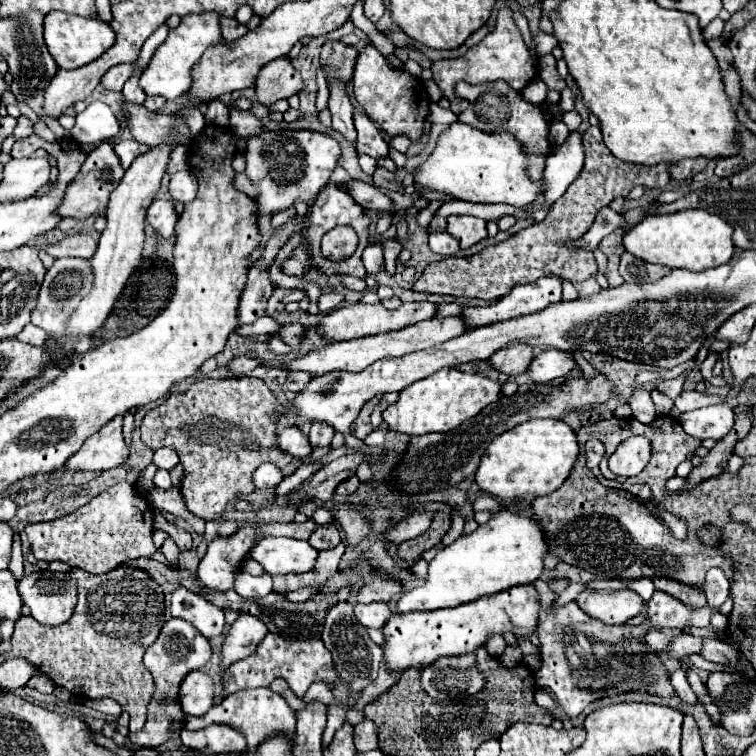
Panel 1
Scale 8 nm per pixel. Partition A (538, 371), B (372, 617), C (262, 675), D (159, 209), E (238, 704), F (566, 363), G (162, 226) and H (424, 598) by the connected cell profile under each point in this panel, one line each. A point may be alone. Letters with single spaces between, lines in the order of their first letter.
A F
B
C
D G
E
H

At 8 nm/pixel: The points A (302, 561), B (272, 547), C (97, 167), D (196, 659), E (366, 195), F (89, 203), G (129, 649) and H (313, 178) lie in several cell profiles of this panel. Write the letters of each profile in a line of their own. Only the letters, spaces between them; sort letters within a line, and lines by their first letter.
A B
C F
D
E
G
H

